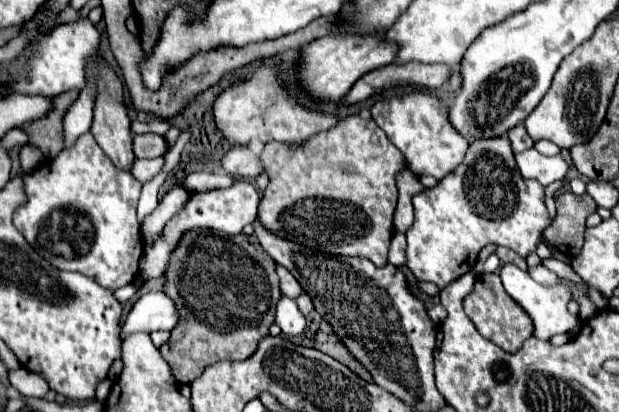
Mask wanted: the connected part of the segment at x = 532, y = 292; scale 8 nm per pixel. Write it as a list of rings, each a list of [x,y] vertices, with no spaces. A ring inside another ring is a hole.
[[[502,265],[502,269],[498,271],[502,283],[504,283],[504,289],[506,293],[528,313],[528,317],[532,319],[534,323],[534,337],[542,339],[542,341],[548,341],[552,335],[556,333],[570,333],[576,323],[578,323],[578,317],[574,317],[570,311],[568,311],[568,303],[572,301],[572,283],[566,281],[566,279],[558,279],[556,285],[548,287],[548,285],[540,285],[536,283],[528,271],[522,271],[518,269],[516,265]]]

